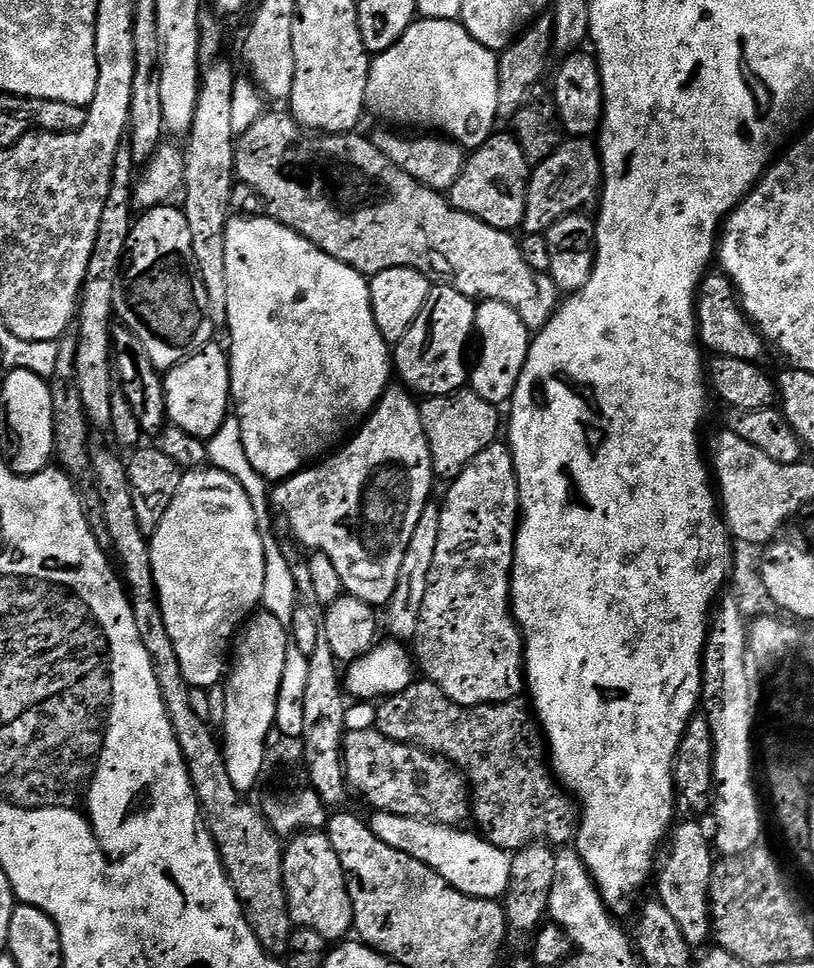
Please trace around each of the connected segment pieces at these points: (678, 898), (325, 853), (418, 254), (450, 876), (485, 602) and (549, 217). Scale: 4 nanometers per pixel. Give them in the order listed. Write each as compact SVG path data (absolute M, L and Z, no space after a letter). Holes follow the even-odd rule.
M688 820L685 824L677 823L670 833L670 839L667 841L668 857L661 859L658 864L658 879L655 881L656 888L660 891L659 907L665 908L674 918L678 925L678 930L682 930L682 938L686 938L689 948L699 949L699 944L704 944L713 935L712 930L712 902L710 893L712 891L712 870L714 867L714 844L704 833L704 828L694 821Z
M305 831L285 847L284 889L288 895L290 918L296 928L314 930L314 934L322 934L329 942L343 941L347 937L344 935L353 931L352 899L342 862L338 862L338 854L323 831Z
M265 111L264 115L258 118L258 122L254 122L250 130L239 133L235 141L235 179L241 184L250 186L263 198L267 215L272 219L300 233L314 246L318 246L338 262L364 273L365 277L374 277L382 270L413 268L429 278L439 278L454 290L472 297L477 302L486 300L506 302L506 306L514 309L530 330L544 328L558 307L558 299L556 300L558 289L548 273L536 272L526 263L526 258L522 258L520 240L511 231L496 229L458 210L447 195L410 178L410 174L394 166L394 162L390 162L390 158L386 158L386 154L382 154L382 150L378 150L369 137L367 140L360 135L313 134L302 127L287 111ZM300 138L302 138L302 146L308 146L308 154L312 150L322 150L322 152L340 152L340 156L348 156L352 160L352 166L356 166L358 172L366 174L368 191L371 193L369 202L362 202L356 206L338 206L336 212L324 198L322 188L318 184L316 186L310 184L310 188L304 188L300 184L286 180L286 168L278 162L278 154L282 152L284 156L288 144L296 144Z
M375 811L368 825L373 834L380 841L386 842L392 849L400 853L408 854L416 861L430 866L443 878L448 887L458 890L470 897L478 897L480 900L495 900L507 895L509 882L512 880L512 856L511 853L494 846L484 837L479 836L475 831L448 824L439 824L436 821L426 820L423 817L402 816L395 811Z
M495 444L487 447L486 450L471 460L466 470L447 488L449 490L445 494L444 500L442 499L440 509L438 546L434 550L434 562L430 566L426 598L422 602L418 630L414 637L414 645L416 644L414 656L418 661L419 671L421 668L424 671L423 675L431 680L432 683L437 684L455 704L461 704L463 708L473 708L479 704L505 704L507 700L517 699L526 688L523 679L516 680L516 672L518 676L522 668L524 638L519 624L516 623L516 617L512 615L512 605L510 603L513 554L516 549L516 529L519 527L520 519L520 495L518 494L516 467L513 464L512 454L508 446Z
M588 138L565 139L541 164L531 169L523 231L530 236L547 233L549 226L561 216L587 209L587 204L595 205L601 187L599 147Z

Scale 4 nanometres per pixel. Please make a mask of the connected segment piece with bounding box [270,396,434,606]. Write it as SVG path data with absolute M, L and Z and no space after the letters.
M392 396L392 400L381 398L379 404L372 409L367 419L359 425L355 435L339 451L329 455L327 458L321 459L319 462L313 463L311 466L305 467L299 472L295 472L289 480L279 481L271 493L270 500L274 505L275 511L277 508L284 515L284 520L288 523L289 530L292 531L291 539L296 544L303 546L305 549L313 548L311 550L313 553L330 558L334 570L338 570L338 578L345 593L357 596L365 604L371 604L373 606L379 606L380 604L380 606L384 606L391 600L396 589L398 574L402 570L402 558L406 558L406 550L410 546L410 538L414 538L414 526L418 526L418 518L422 518L422 510L430 502L431 496L428 495L432 492L432 480L434 481L432 455L430 454L428 439L426 438L426 430L422 426L420 404L415 399L396 400L396 396Z

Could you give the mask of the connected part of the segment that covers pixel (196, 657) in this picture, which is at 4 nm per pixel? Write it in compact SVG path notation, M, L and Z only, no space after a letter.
M205 466L184 472L174 502L170 502L170 510L162 514L162 522L150 538L148 549L150 566L154 570L156 600L160 603L166 634L170 634L170 642L174 642L174 654L178 654L178 666L182 666L189 688L207 690L225 679L230 649L242 625L261 607L265 597L266 536L260 533L260 524L246 490L235 476Z

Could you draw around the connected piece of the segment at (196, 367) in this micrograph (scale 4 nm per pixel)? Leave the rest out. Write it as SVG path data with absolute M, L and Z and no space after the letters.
M213 342L192 353L187 360L167 369L164 381L164 397L168 407L168 419L186 434L194 434L199 440L209 441L230 416L232 379L228 373L230 356Z

